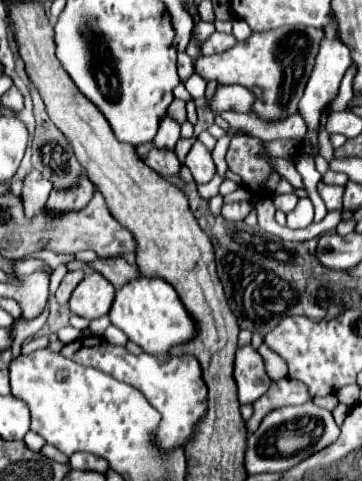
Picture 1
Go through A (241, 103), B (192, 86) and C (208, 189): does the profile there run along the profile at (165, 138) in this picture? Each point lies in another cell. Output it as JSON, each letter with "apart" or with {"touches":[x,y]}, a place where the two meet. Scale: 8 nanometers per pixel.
{"A":"apart","B":"apart","C":"apart"}

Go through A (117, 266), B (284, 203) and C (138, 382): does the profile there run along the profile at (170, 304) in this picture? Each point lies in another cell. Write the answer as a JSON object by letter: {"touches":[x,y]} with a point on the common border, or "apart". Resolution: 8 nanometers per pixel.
{"A":{"touches":[128,282]},"B":"apart","C":{"touches":[157,358]}}

